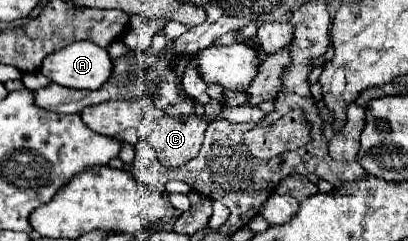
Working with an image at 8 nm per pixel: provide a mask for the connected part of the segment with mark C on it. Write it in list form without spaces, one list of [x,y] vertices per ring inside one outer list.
[[[149,86],[147,93],[136,99],[108,101],[108,103],[86,107],[80,117],[92,131],[102,133],[102,135],[118,135],[124,129],[134,129],[140,139],[148,141],[154,147],[158,161],[162,165],[180,167],[200,153],[202,141],[204,141],[204,131],[218,117],[218,113],[222,111],[222,105],[218,105],[218,101],[210,101],[204,115],[190,115],[186,119],[178,119],[178,117],[170,117],[168,113],[164,113],[162,109],[158,109],[154,105],[151,97],[154,90],[154,86]]]

